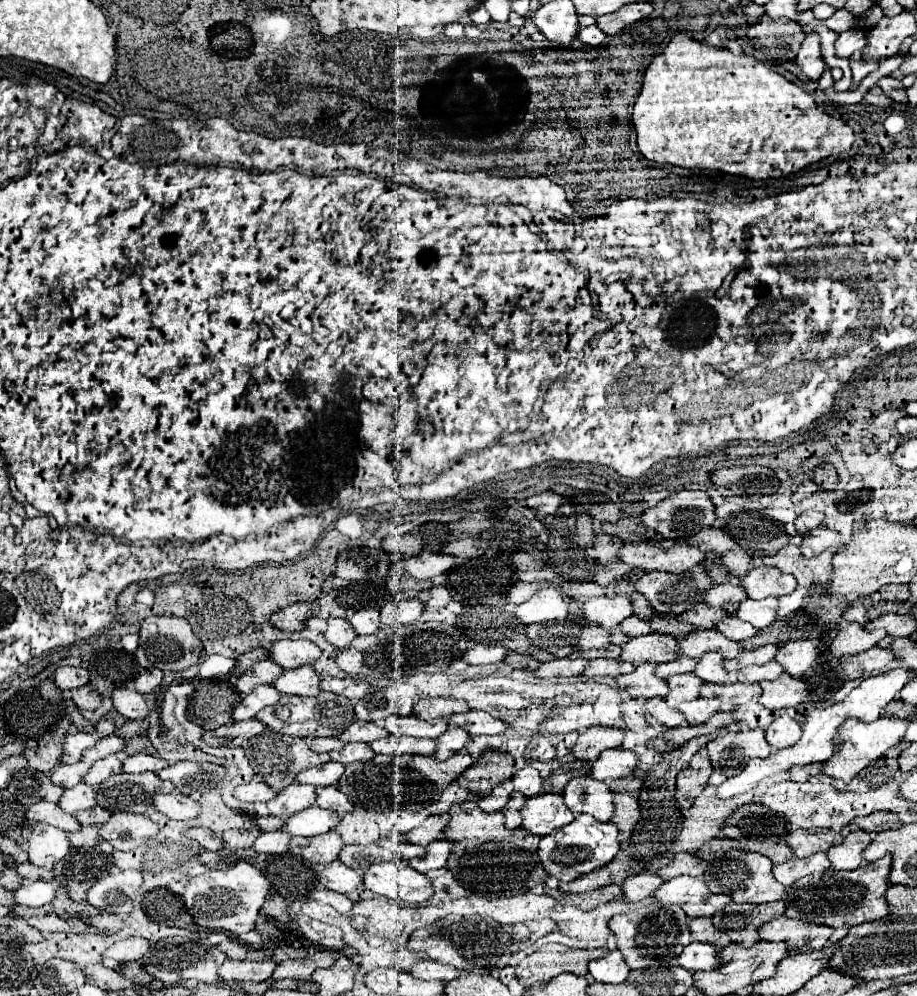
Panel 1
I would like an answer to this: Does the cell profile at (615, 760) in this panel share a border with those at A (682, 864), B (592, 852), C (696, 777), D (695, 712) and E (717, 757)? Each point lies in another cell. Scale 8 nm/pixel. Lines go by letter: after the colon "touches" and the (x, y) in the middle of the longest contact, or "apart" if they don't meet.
A: apart
B: apart
C: apart
D: apart
E: apart

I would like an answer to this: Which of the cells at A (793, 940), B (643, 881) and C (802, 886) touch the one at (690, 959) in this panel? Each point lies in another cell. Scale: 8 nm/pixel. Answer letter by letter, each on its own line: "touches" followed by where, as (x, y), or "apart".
A: apart
B: apart
C: apart

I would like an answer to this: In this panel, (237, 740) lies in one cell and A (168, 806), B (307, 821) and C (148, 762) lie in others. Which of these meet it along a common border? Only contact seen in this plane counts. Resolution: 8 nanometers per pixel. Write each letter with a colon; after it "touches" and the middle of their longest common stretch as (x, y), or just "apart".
A: apart
B: apart
C: apart

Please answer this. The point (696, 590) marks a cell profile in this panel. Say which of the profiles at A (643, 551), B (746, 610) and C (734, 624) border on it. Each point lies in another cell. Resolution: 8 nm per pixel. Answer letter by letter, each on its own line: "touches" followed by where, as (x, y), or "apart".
A: touches (672, 572)
B: apart
C: apart

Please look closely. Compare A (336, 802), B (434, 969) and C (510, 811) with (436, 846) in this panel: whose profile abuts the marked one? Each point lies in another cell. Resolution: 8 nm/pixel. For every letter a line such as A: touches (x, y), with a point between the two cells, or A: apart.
A: apart
B: apart
C: apart

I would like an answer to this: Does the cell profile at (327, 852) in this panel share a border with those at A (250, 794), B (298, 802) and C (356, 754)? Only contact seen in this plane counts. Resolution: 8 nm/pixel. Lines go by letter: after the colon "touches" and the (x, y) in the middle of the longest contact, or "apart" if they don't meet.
A: apart
B: apart
C: apart

